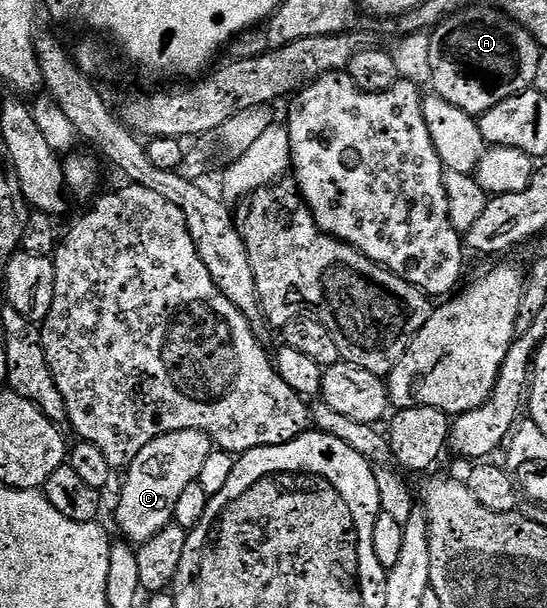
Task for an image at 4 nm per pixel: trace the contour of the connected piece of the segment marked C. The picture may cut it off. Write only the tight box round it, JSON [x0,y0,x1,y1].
[115,430,213,544]

